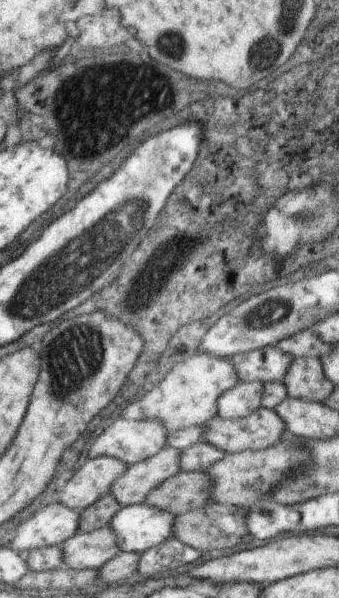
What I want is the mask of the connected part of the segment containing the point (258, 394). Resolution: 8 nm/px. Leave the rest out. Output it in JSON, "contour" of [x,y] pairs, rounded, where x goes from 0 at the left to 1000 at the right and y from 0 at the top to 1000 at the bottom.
{"contour":[[[708,637],[637,669],[640,692],[661,701],[723,699],[770,681],[776,656],[773,637]]]}

